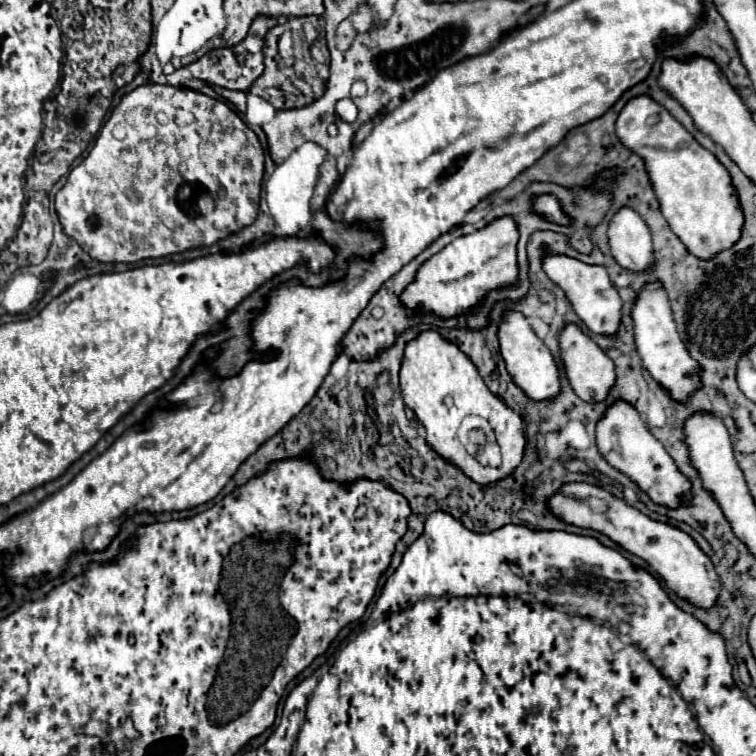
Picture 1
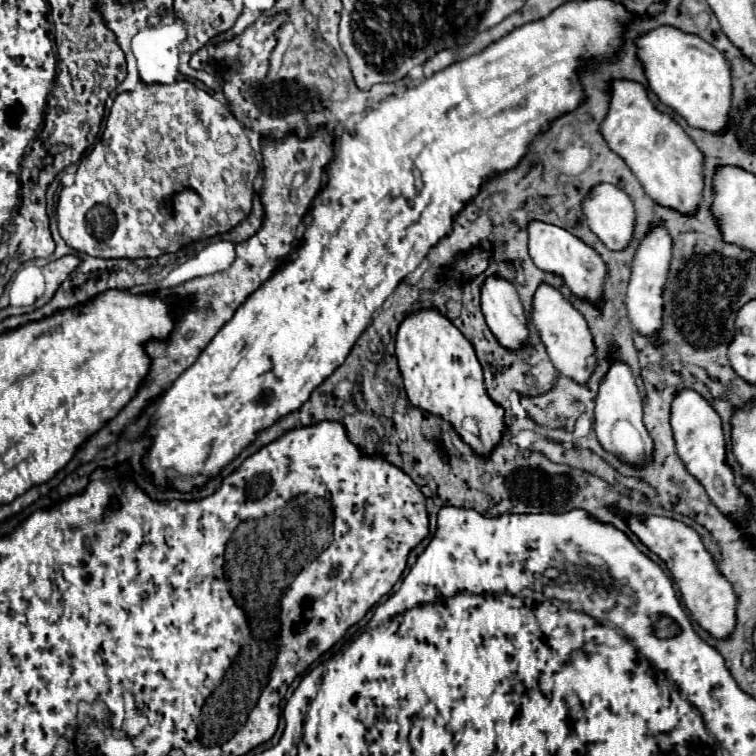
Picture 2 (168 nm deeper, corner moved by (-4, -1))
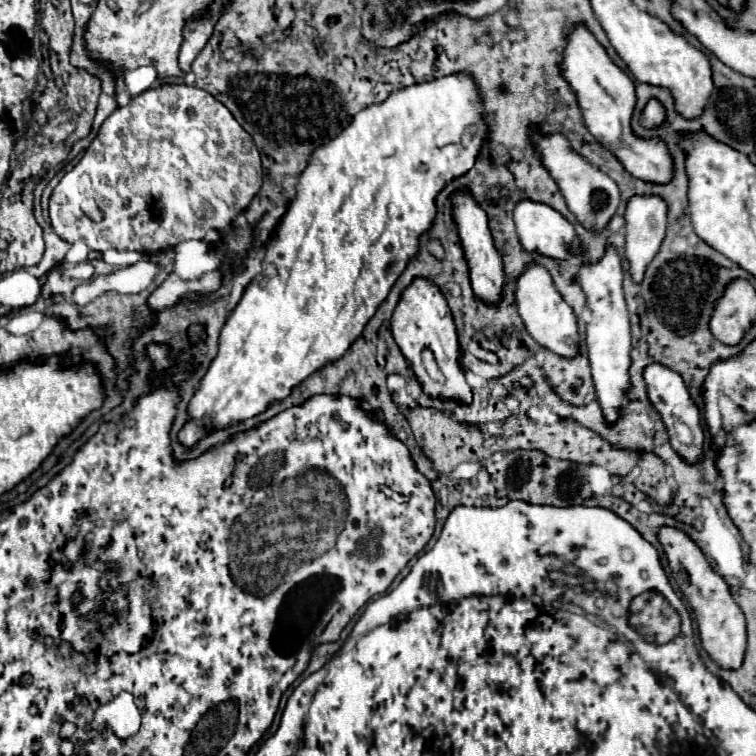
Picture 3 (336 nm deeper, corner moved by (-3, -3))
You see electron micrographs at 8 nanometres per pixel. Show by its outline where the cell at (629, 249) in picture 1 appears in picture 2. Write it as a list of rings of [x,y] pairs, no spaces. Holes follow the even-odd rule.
[[[597,184],[581,202],[591,232],[609,248],[621,250],[633,234],[633,202],[613,184]]]

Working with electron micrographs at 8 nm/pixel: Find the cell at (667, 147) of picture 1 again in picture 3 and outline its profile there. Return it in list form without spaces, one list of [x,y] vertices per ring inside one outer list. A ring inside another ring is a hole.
[[[576,26],[576,30],[568,38],[568,44],[564,48],[562,74],[578,96],[582,118],[590,134],[604,148],[608,148],[634,178],[652,184],[668,184],[674,174],[674,158],[668,144],[662,138],[642,138],[634,134],[630,126],[636,106],[634,82],[624,70],[612,64],[606,50],[584,26]]]

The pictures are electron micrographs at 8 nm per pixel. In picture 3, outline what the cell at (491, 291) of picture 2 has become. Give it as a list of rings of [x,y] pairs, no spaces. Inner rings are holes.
[[[454,194],[452,196],[452,204],[454,204],[454,220],[458,224],[458,232],[460,232],[460,240],[470,264],[470,280],[472,280],[472,290],[476,294],[476,298],[480,298],[480,302],[484,302],[486,306],[498,306],[502,302],[502,288],[504,288],[504,266],[502,266],[502,258],[494,248],[490,230],[488,230],[488,218],[486,212],[476,204],[476,200],[470,194]]]

